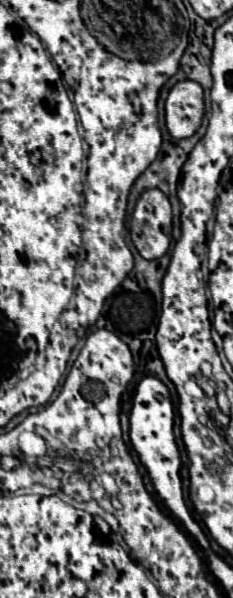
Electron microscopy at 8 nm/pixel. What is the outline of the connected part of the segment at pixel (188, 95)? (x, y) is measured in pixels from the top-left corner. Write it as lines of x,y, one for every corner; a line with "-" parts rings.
178,81
166,99
166,129
174,139
196,133
204,117
204,89
196,81

